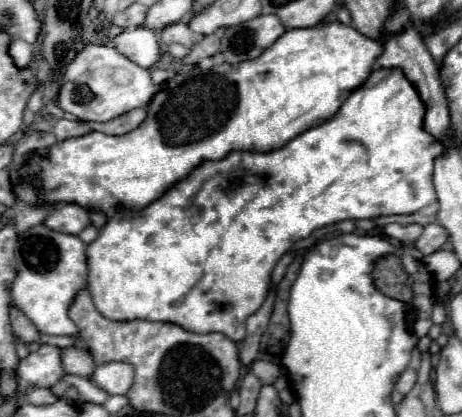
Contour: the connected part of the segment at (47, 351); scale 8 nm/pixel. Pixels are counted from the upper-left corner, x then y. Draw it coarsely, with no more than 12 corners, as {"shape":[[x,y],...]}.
{"shape":[[41,344],[19,362],[19,396],[51,388],[65,372],[61,348]]}

